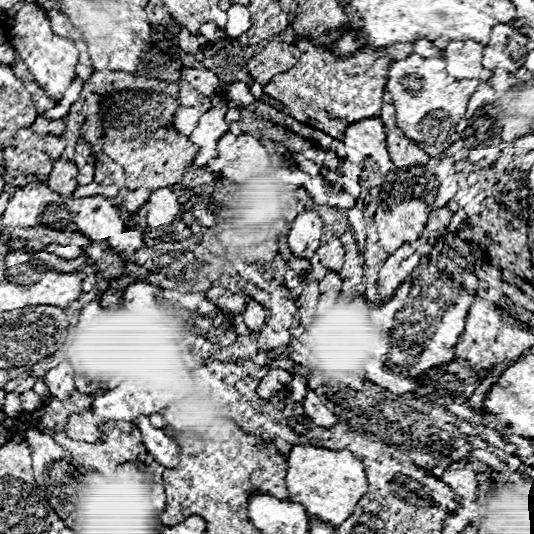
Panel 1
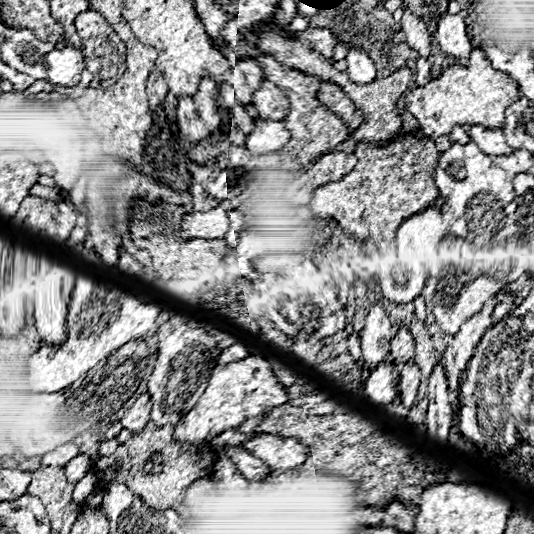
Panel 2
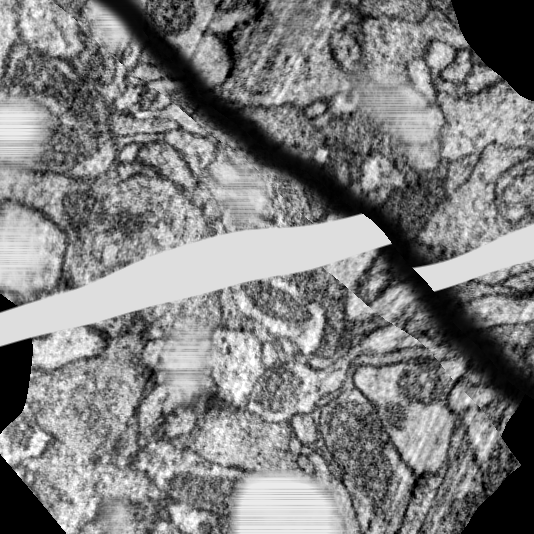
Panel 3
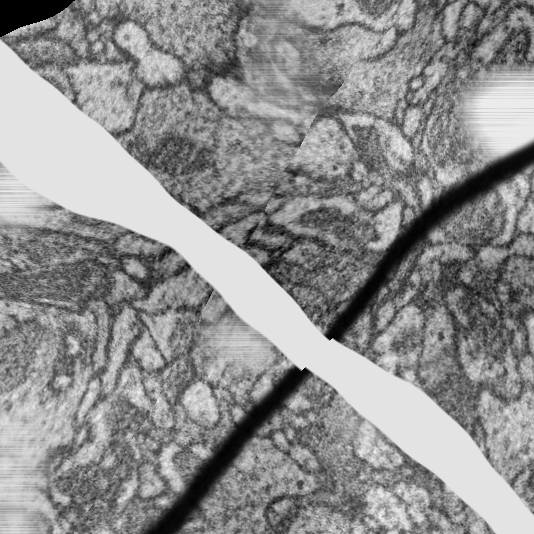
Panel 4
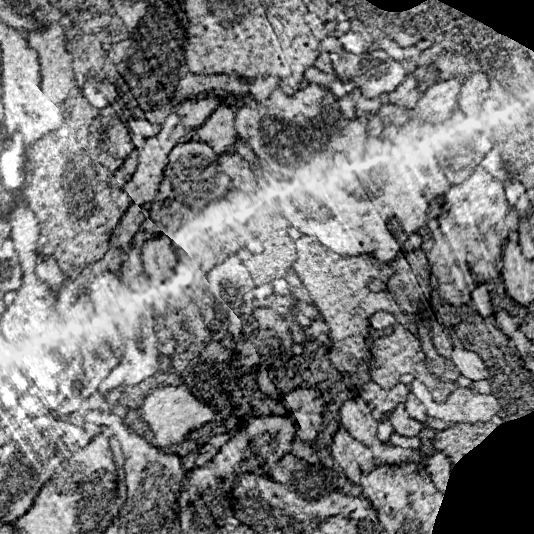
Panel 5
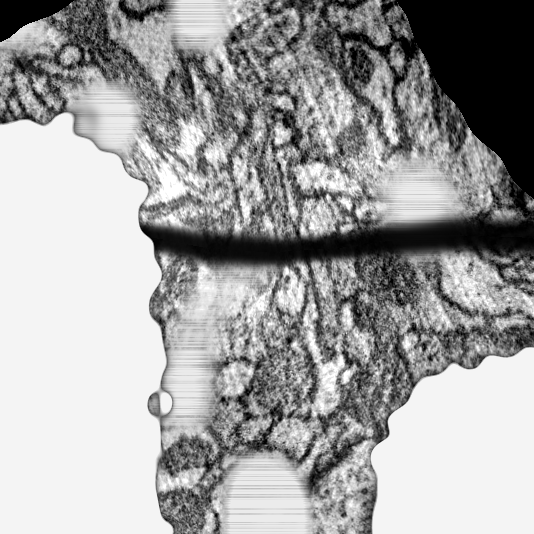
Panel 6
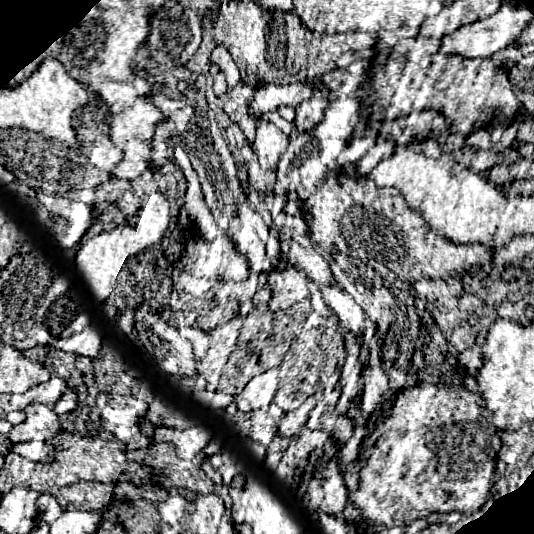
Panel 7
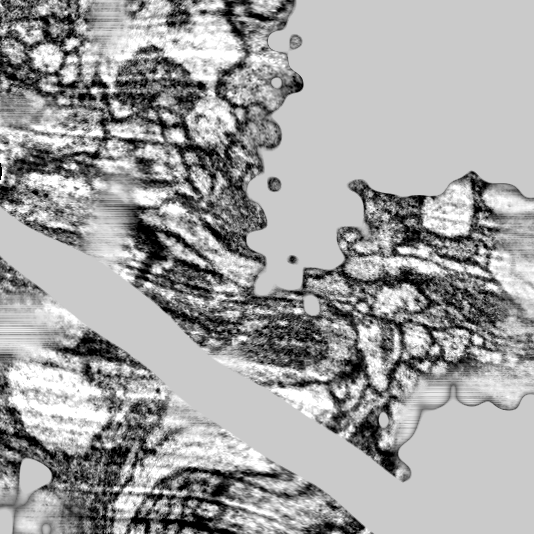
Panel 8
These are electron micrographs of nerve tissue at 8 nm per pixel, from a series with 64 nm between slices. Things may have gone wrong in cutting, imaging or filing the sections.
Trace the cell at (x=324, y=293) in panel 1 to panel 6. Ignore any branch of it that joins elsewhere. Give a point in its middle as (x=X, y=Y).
(x=290, y=431)

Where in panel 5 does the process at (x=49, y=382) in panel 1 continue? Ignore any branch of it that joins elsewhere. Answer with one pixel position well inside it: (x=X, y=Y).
(x=26, y=407)

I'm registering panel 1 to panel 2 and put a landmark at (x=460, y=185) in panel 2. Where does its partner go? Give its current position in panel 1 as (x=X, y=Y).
(x=411, y=95)

